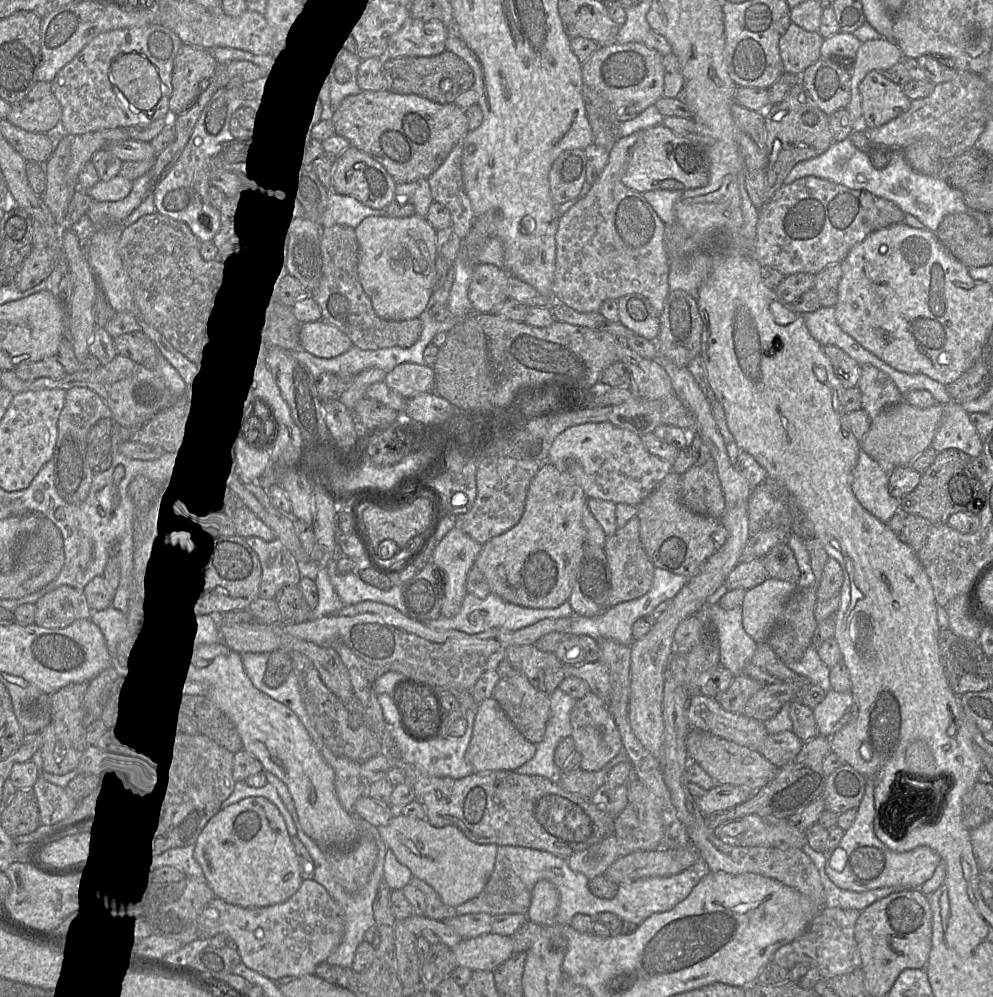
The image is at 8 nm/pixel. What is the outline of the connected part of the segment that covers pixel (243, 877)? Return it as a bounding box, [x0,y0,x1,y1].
[194,797,303,908]

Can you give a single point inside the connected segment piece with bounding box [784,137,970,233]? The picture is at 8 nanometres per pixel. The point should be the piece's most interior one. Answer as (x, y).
(928, 198)

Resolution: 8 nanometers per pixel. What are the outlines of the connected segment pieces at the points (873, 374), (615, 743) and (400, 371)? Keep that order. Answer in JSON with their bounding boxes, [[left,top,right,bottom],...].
[[856,364,902,420],[570,692,624,771],[383,363,435,399]]

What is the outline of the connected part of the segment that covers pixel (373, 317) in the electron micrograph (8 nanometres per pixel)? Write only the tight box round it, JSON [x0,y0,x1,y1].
[313,225,422,350]

